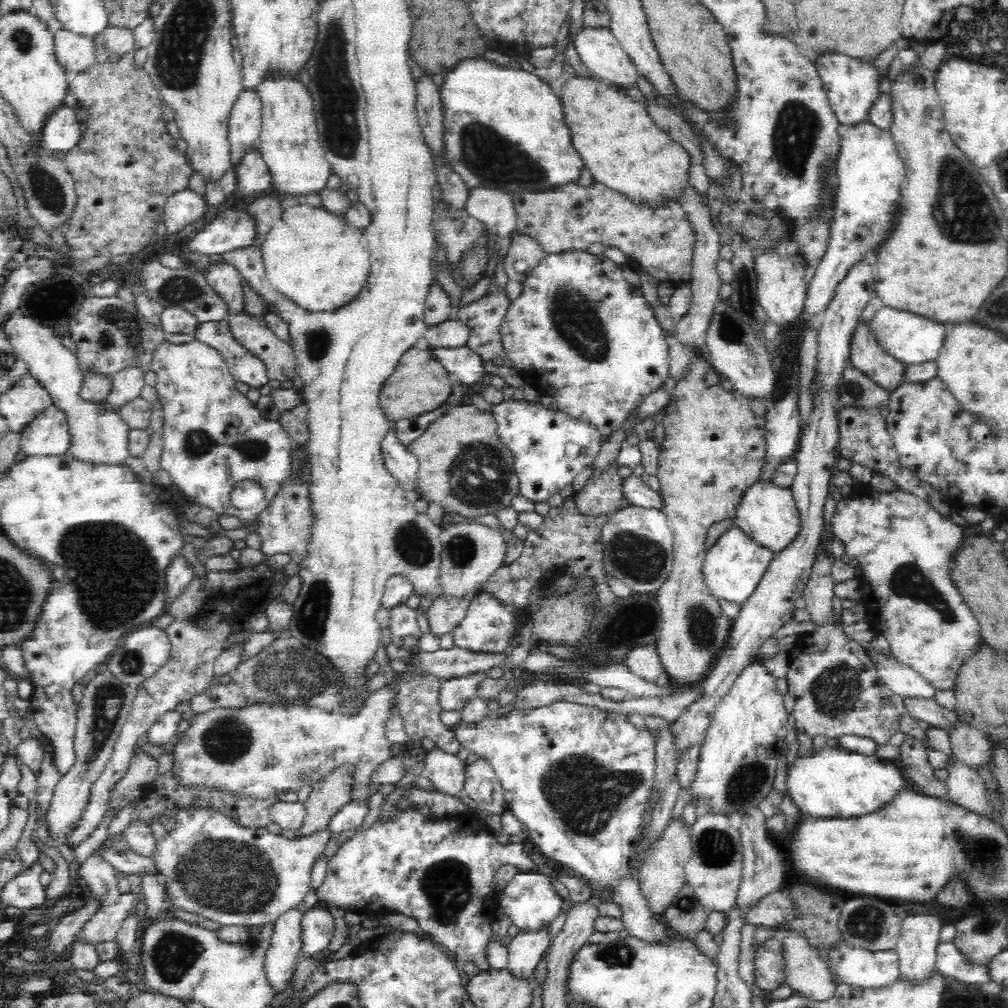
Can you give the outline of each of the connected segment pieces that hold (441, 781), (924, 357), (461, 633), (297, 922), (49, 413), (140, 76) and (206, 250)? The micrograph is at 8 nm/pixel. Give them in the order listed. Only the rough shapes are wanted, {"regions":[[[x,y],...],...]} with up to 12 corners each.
{"regions":[[[441,749],[428,752],[421,776],[436,790],[464,794],[464,761]],[[877,310],[868,329],[906,365],[936,360],[948,332],[920,314]],[[492,594],[472,600],[455,646],[504,653],[522,619]],[[303,911],[273,922],[266,975],[278,993],[293,977],[301,952]],[[49,406],[22,432],[21,452],[68,453],[62,411]],[[131,51],[67,83],[70,258],[144,249],[192,169]],[[227,210],[186,241],[189,254],[252,245],[252,219]]]}

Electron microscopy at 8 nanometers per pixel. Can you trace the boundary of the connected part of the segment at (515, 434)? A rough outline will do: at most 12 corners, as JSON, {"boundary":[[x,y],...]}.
{"boundary":[[527,400],[491,406],[520,495],[548,501],[592,466],[596,429]]}

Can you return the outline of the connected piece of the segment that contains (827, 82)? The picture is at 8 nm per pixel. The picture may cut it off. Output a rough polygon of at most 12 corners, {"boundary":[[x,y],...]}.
{"boundary":[[825,54],[815,66],[839,133],[866,123],[886,74]]}

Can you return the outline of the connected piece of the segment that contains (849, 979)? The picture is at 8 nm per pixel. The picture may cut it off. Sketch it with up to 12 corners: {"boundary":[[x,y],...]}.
{"boundary":[[844,943],[828,958],[840,981],[888,986],[901,976],[895,949]]}

